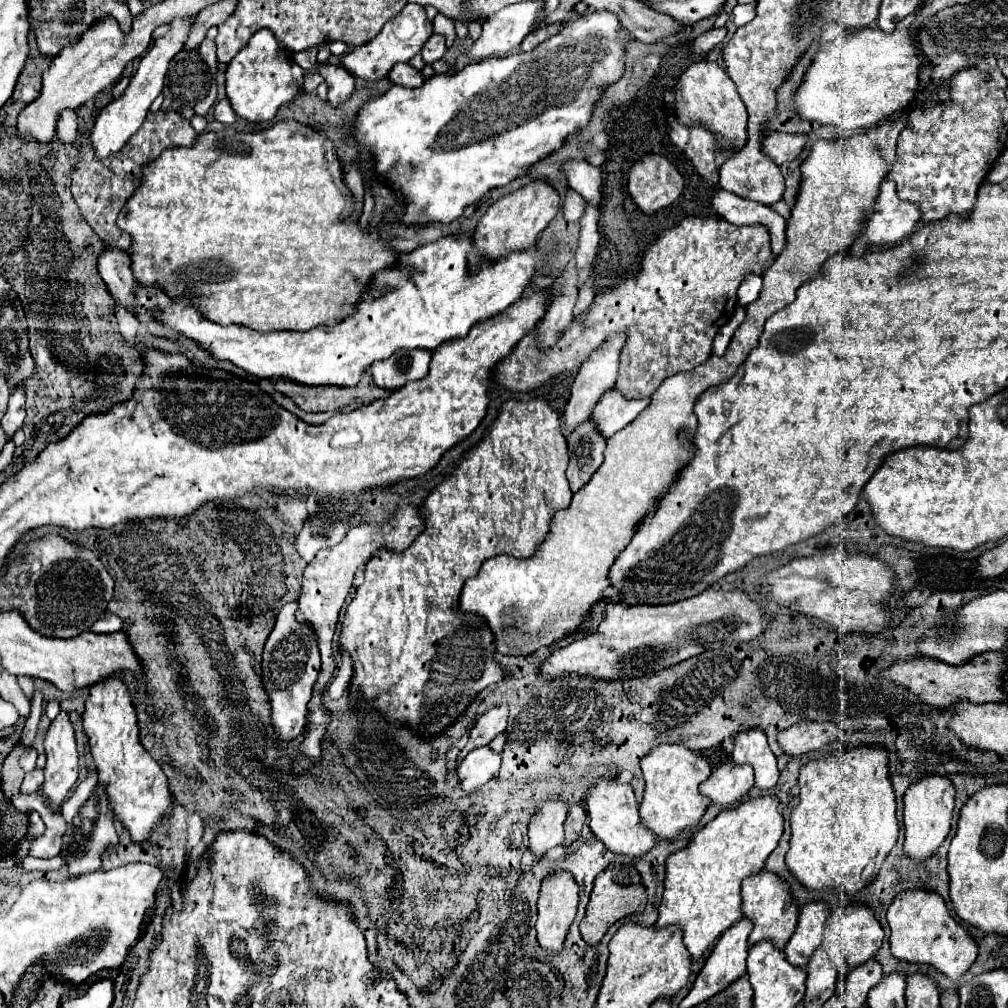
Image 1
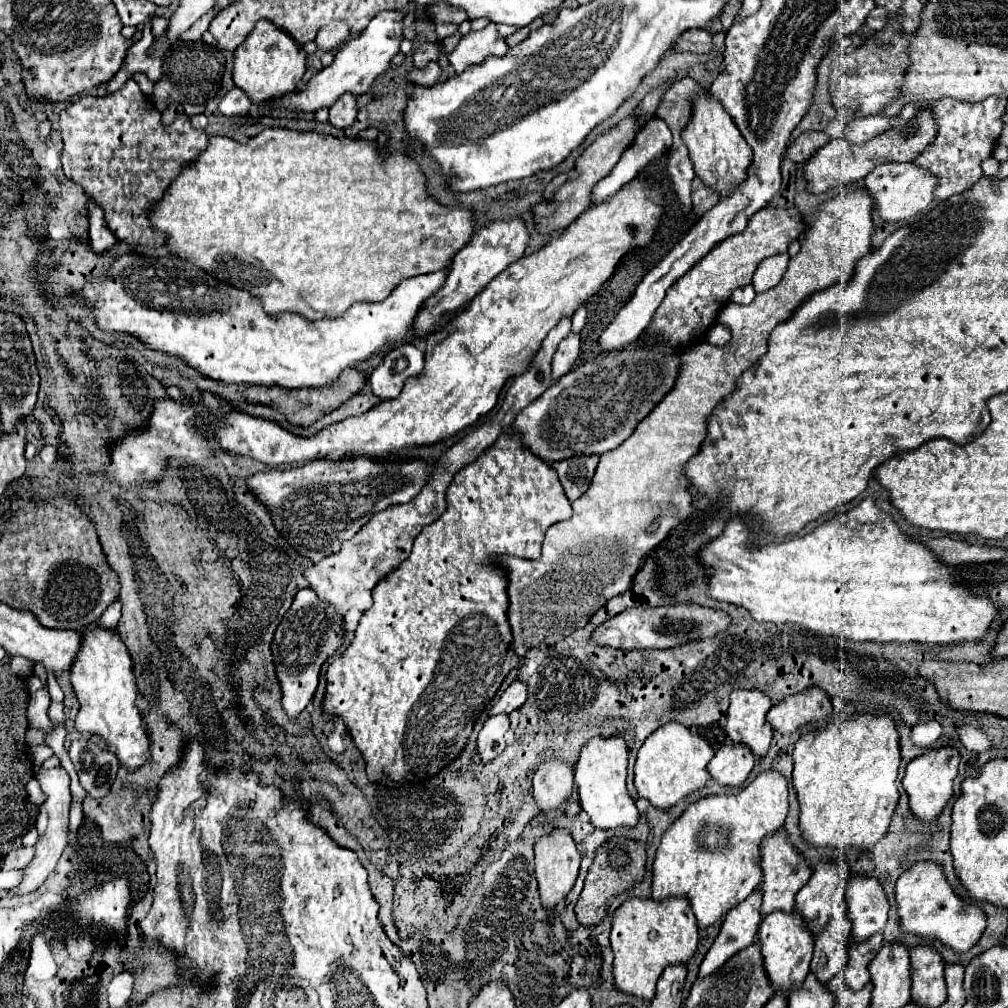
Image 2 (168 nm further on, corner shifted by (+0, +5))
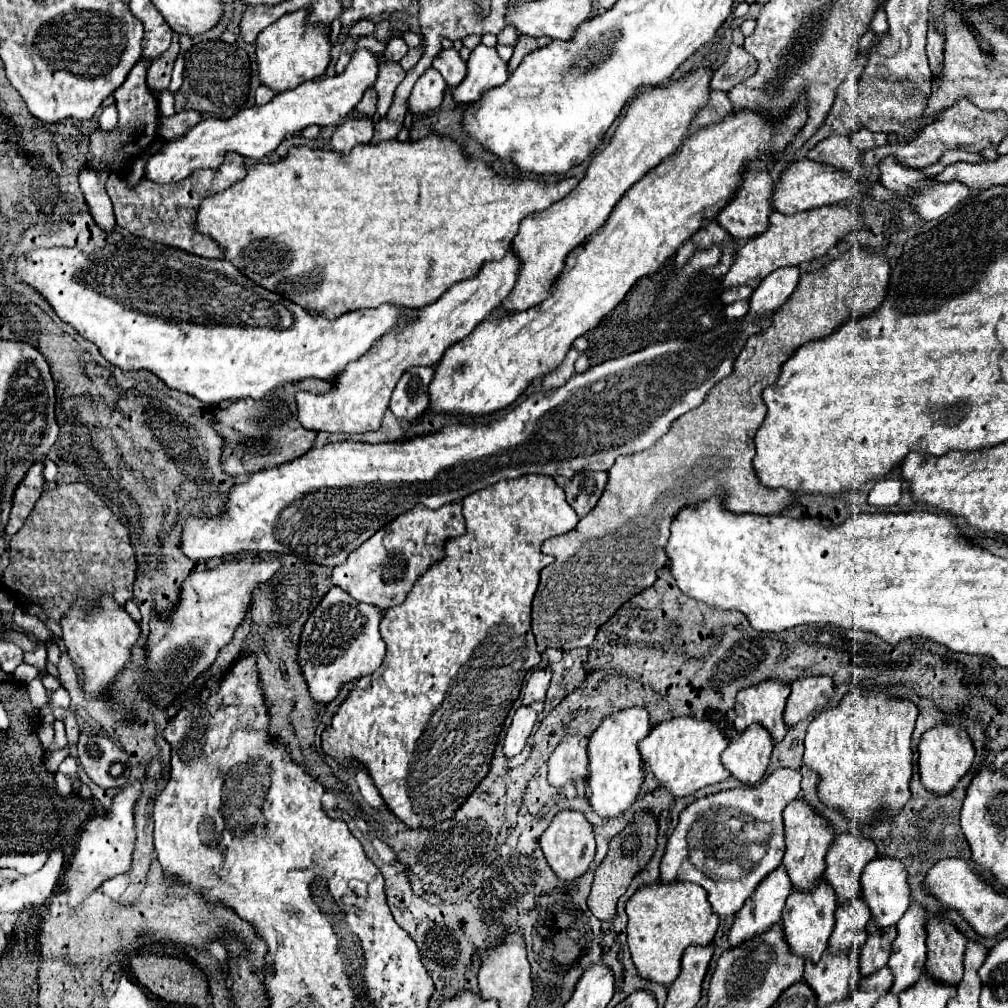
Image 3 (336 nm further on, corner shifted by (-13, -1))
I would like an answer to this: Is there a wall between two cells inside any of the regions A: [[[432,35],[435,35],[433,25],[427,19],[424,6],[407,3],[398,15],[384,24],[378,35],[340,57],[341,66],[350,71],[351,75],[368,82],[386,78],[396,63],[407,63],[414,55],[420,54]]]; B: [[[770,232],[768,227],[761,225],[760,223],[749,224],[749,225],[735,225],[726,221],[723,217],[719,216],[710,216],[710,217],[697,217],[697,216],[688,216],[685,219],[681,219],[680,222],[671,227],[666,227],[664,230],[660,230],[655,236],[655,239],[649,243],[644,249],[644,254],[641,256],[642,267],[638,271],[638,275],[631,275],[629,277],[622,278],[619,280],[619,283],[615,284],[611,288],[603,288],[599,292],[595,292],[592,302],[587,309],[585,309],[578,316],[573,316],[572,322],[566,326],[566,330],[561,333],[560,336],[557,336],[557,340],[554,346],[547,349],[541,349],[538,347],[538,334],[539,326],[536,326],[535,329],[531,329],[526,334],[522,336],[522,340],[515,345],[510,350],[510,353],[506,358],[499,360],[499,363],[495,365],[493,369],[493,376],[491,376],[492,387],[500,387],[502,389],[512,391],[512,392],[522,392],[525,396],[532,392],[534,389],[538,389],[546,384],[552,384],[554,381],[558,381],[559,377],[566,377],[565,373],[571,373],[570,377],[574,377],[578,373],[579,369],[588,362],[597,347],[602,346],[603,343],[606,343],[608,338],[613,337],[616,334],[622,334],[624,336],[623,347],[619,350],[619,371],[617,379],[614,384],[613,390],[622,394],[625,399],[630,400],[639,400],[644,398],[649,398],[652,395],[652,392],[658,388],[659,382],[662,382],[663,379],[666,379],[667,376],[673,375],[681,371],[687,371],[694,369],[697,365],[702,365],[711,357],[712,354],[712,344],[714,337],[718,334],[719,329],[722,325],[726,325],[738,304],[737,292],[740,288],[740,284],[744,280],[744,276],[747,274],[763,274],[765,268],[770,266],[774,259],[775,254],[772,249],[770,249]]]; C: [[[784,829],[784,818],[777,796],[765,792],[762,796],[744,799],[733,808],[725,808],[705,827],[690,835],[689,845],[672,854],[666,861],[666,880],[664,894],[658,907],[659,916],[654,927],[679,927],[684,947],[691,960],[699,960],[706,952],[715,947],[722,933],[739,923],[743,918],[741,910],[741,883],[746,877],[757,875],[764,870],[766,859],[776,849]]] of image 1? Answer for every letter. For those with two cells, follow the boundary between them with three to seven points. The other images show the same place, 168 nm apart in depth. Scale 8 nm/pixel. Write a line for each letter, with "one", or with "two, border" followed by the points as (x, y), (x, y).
A: one
B: one
C: one

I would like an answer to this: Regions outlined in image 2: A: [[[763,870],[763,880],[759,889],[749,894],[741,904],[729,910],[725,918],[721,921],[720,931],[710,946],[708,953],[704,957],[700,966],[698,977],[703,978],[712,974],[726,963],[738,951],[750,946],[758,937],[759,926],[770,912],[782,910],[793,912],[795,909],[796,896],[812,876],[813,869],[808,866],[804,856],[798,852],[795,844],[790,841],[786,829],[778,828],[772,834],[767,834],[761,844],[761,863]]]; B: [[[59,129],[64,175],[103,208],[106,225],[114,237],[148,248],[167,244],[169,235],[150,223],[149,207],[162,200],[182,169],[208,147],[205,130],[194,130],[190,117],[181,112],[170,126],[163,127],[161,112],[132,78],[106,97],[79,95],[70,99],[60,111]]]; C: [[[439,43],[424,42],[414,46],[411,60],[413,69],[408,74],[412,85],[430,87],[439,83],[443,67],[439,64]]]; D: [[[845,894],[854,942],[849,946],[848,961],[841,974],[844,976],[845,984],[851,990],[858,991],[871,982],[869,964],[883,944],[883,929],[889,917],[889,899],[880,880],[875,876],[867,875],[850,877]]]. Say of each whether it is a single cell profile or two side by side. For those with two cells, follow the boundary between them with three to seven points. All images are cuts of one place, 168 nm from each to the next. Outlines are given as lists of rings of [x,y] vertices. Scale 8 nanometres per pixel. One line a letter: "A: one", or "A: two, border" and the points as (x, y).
A: two, border (759, 889), (762, 892), (760, 913), (763, 916)
B: one
C: two, border (438, 61), (431, 60), (422, 69), (413, 69)
D: two, border (882, 931), (875, 931), (862, 940), (854, 941)

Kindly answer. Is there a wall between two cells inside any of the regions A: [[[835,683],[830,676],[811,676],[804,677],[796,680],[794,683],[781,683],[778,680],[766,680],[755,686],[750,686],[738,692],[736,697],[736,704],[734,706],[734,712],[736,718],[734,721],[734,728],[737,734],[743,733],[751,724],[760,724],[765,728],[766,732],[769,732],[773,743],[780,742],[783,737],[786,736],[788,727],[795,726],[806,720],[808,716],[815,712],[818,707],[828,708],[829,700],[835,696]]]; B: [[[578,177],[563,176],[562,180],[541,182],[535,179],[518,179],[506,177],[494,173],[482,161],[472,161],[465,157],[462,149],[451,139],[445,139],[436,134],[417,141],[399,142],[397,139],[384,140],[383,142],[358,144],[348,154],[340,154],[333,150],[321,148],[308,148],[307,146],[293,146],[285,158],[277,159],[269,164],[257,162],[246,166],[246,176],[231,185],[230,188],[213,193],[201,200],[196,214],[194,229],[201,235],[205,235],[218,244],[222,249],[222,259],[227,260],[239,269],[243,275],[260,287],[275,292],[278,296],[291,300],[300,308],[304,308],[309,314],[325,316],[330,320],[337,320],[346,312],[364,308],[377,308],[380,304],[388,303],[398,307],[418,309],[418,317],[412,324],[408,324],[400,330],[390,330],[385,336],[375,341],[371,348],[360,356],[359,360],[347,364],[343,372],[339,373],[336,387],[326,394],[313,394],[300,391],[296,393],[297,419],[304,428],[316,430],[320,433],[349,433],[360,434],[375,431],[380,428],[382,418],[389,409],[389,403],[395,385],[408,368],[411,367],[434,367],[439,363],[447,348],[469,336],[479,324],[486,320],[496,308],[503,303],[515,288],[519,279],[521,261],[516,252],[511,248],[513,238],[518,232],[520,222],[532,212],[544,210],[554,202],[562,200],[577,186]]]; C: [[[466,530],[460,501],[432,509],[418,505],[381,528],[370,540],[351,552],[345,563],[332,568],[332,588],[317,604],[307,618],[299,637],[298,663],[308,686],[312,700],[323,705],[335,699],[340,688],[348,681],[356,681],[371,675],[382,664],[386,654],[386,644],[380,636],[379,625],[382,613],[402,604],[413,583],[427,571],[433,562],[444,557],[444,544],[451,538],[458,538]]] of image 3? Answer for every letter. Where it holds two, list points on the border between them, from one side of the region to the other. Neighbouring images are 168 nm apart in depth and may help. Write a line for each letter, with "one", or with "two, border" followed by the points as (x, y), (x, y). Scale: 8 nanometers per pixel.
A: two, border (789, 684), (789, 694), (786, 697), (781, 715), (782, 721), (787, 727)
B: two, border (509, 246), (501, 257), (487, 261), (470, 278), (456, 281), (432, 302), (417, 308)
C: two, border (332, 585), (342, 588), (354, 599), (373, 604), (383, 611)

